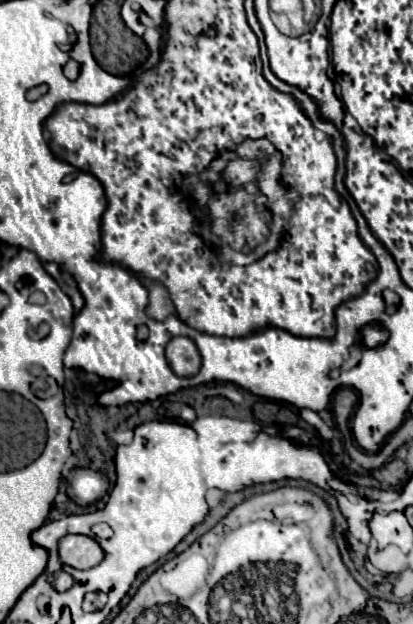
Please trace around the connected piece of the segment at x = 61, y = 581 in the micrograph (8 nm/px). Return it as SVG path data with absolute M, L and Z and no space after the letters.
M56 572L54 574L54 588L58 590L58 592L66 592L68 588L72 588L74 586L74 578L68 574L68 572Z

